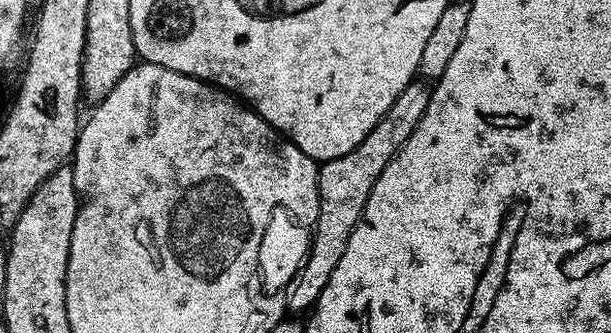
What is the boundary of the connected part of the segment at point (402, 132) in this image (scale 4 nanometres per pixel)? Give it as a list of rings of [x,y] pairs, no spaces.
[[[427,83],[408,84],[406,90],[394,98],[394,106],[382,114],[378,126],[374,126],[374,130],[370,130],[370,134],[366,134],[366,138],[358,142],[350,154],[325,160],[319,165],[320,205],[318,218],[310,232],[308,256],[303,268],[294,274],[294,278],[290,278],[282,293],[285,309],[289,313],[304,314],[315,308],[322,290],[326,290],[326,282],[330,282],[330,274],[334,274],[334,266],[338,266],[338,261],[346,251],[346,242],[354,226],[362,218],[362,210],[370,198],[370,190],[374,190],[374,182],[378,182],[378,174],[386,170],[400,147],[408,143],[410,134],[414,134],[418,122],[422,122],[422,114],[426,114],[426,106],[430,106],[431,97],[432,88]]]

